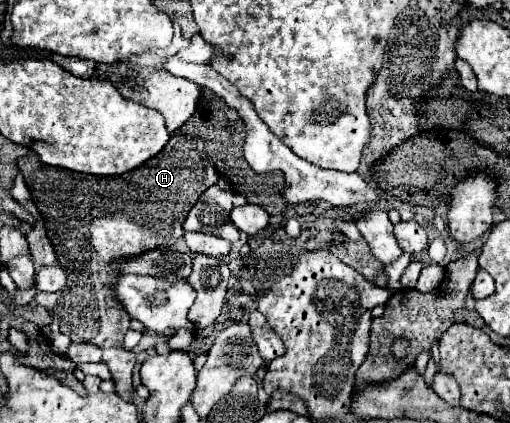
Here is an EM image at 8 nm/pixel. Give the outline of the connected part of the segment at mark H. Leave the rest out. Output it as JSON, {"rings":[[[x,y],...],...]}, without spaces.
{"rings":[[[178,130],[170,136],[168,144],[162,148],[160,154],[144,162],[142,166],[120,174],[120,176],[90,176],[72,172],[66,168],[56,168],[40,162],[36,158],[36,152],[28,152],[24,158],[20,158],[20,170],[26,178],[26,184],[30,188],[30,194],[46,218],[46,230],[48,236],[56,248],[58,260],[62,268],[70,270],[68,286],[60,292],[52,294],[36,294],[36,302],[50,312],[50,316],[58,322],[60,332],[70,336],[72,342],[88,342],[102,348],[102,360],[112,372],[112,380],[116,382],[116,390],[124,400],[132,400],[132,368],[136,362],[134,352],[126,352],[122,348],[124,334],[130,330],[130,318],[124,314],[124,308],[114,300],[112,292],[112,280],[116,280],[118,272],[112,272],[108,266],[114,258],[128,258],[138,256],[144,250],[160,248],[160,246],[172,246],[182,234],[182,224],[190,212],[190,208],[196,204],[200,194],[216,184],[218,170],[208,160],[208,148],[204,148],[204,140],[198,136],[184,134]]]}

